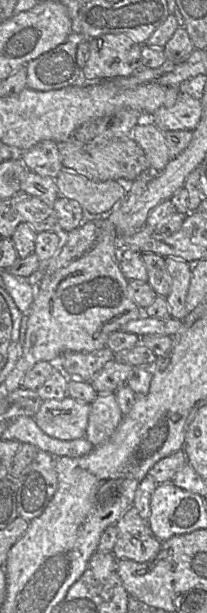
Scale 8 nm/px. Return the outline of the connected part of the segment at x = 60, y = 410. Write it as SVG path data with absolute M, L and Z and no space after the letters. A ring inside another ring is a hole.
M66 396L60 400L43 401L33 418L46 435L68 441L84 437L89 413L90 404Z

